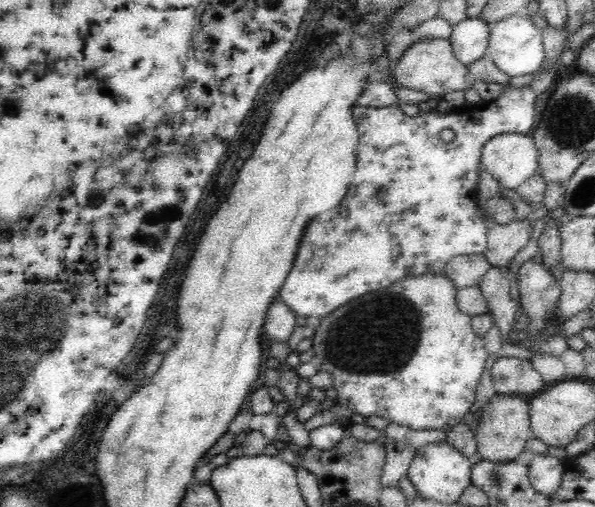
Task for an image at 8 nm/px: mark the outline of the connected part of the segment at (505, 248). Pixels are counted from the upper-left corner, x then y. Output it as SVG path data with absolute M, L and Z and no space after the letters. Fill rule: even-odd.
M486 215L487 246L484 254L491 267L506 269L510 261L520 252L530 240L532 227L528 218L509 224L495 224L489 215Z

